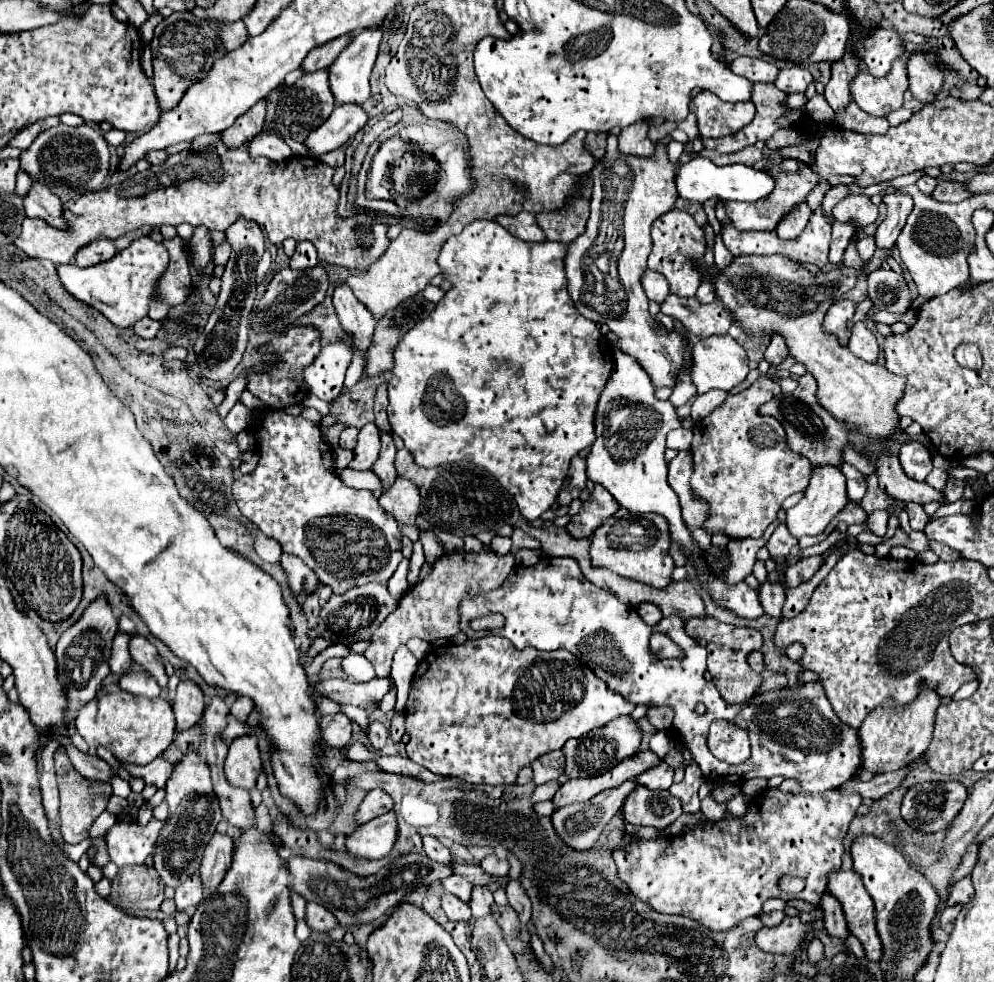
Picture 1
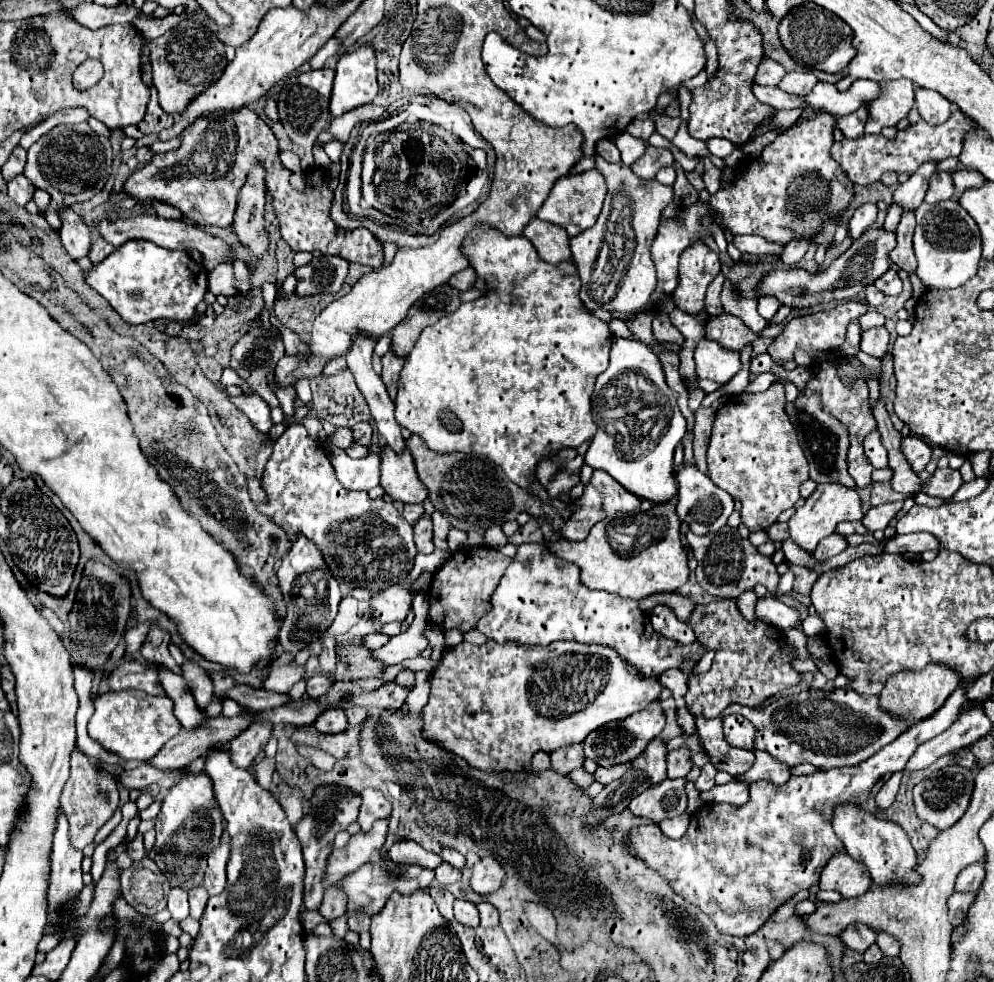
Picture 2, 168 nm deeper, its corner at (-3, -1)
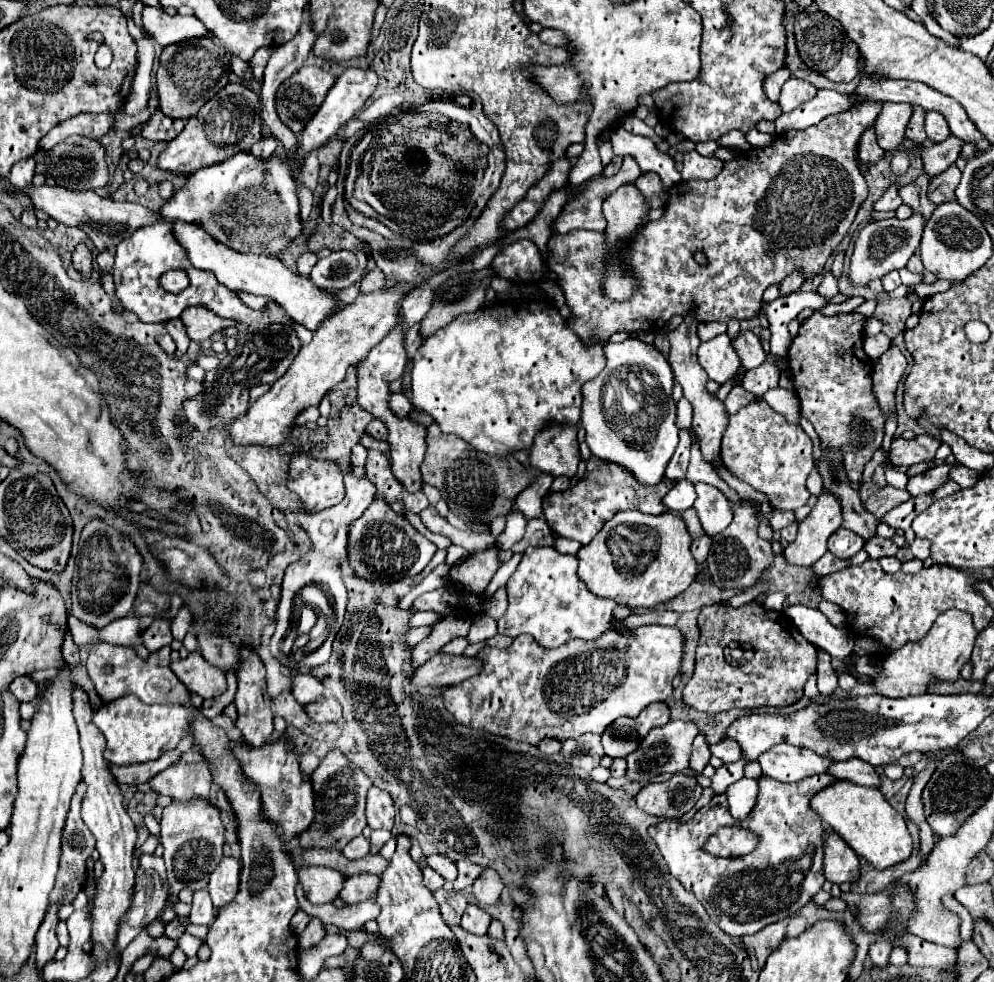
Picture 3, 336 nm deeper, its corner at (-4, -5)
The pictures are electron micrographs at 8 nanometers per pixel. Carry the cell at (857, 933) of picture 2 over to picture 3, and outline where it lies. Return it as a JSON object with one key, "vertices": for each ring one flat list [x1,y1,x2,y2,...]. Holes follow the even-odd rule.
{"vertices":[[887,940,873,942,873,944,869,946,869,958,871,958,871,962,873,962,875,966,885,966,891,950,893,950,893,946,891,946,891,942,887,942]]}

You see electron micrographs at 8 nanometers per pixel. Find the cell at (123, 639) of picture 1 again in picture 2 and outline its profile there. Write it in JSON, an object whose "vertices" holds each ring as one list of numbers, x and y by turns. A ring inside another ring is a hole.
{"vertices":[[144,622,144,624,138,624,138,626,134,626,134,628,130,628,130,630,126,632,126,642,128,642,126,652,128,652,128,654,134,656,136,652,140,652,142,644,146,642,146,636,148,636,150,626,152,626,152,622]]}

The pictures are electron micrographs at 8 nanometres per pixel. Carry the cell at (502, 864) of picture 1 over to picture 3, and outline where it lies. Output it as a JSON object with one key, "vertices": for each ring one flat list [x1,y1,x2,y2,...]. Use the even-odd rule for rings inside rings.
{"vertices":[[485,868,483,874,473,882,473,896,481,902,481,904,495,904,503,892,505,884,501,880,501,876,491,870,491,868]]}

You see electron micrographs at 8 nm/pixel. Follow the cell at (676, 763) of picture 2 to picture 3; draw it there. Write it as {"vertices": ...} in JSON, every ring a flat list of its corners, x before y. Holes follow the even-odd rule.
{"vertices":[[699,734,699,736,693,740,691,750,693,750,693,752,691,752,691,758,689,758,689,768,691,768,693,772,701,774,703,768,707,766,707,762,709,762,709,758,711,758,711,752,709,752,709,748,707,748,705,736]]}

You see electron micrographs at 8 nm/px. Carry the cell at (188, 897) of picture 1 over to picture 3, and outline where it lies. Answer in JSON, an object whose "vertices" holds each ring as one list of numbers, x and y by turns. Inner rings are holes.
{"vertices":[[197,890,193,894,189,920,191,920,191,924,205,924,205,926,209,926,215,920,215,906,213,906,207,890]]}

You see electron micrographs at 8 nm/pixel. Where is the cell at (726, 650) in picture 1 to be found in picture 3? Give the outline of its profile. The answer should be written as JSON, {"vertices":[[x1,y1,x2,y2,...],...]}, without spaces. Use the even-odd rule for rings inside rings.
{"vertices":[[719,602,703,608,697,624,701,638,695,656,695,670,683,688,683,702,687,708,717,714,731,708,787,706,803,696,807,678,815,674,817,648,809,644,781,612,767,610,757,602,749,602,739,608],[731,642,751,646,755,656,743,666,731,666,723,652]]}

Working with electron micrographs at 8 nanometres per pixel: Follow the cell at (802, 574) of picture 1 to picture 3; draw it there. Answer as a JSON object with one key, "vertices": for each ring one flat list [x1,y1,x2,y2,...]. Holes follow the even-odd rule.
{"vertices":[[839,528,831,538,829,538,829,552,835,554,837,558,851,558,863,548,865,540,859,538,857,534,851,534,851,530]]}

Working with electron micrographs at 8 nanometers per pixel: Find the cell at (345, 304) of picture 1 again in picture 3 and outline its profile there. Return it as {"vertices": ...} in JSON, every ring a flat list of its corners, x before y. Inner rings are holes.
{"vertices":[[397,392,397,394,389,396,389,408,397,418,407,418,409,412,411,412,411,402,407,400,405,394]]}

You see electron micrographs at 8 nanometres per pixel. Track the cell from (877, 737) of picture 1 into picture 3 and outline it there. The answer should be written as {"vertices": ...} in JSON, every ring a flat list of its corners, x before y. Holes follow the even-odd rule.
{"vertices":[[955,608,943,612,935,620,927,638,923,638,923,642,907,642,907,646,891,652,883,660,881,674,873,678,873,686,877,688,877,694,893,698,914,696,927,694,929,686,933,684,955,682,957,678,961,678,963,666,971,658,975,638,977,632,973,628,971,614]]}

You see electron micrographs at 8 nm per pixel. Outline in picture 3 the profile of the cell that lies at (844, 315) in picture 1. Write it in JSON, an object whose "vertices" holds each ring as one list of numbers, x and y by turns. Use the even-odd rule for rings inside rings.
{"vertices":[[815,312,809,320,805,320,799,328,797,338,789,346,789,372,795,380,795,394,801,404,801,414,813,424,815,432,823,438,823,446,839,446,843,454,843,464,851,482,861,482,865,464,873,458,875,450,883,442,883,426,885,418,879,414,879,406,875,406,875,398,871,398,871,360,863,352,863,326,865,316,859,312,839,314,839,316,821,316]]}

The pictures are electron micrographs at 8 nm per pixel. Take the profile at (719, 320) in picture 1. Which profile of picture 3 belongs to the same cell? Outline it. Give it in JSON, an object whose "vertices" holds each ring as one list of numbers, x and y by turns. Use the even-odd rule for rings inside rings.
{"vertices":[[749,330,739,332,739,334,731,340,731,344,733,344,737,356,741,358,743,368,747,368,747,370,759,366,759,364,765,360,765,352,763,352,763,348,761,348,759,338,757,338,753,332,749,332]]}

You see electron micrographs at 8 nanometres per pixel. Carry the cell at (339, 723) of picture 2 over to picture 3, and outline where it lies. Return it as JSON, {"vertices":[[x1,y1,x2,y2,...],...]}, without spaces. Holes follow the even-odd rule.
{"vertices":[[321,696,317,702,307,704,305,712,309,714,311,720,319,722,319,724,327,724,327,722,337,722,341,718,341,704,335,698,325,698]]}

